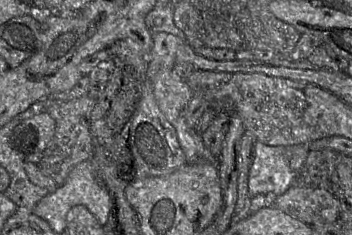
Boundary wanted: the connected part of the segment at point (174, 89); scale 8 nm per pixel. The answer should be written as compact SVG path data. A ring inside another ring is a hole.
M174 69L161 70L154 77L154 93L161 111L175 127L175 121L183 115L194 91Z

